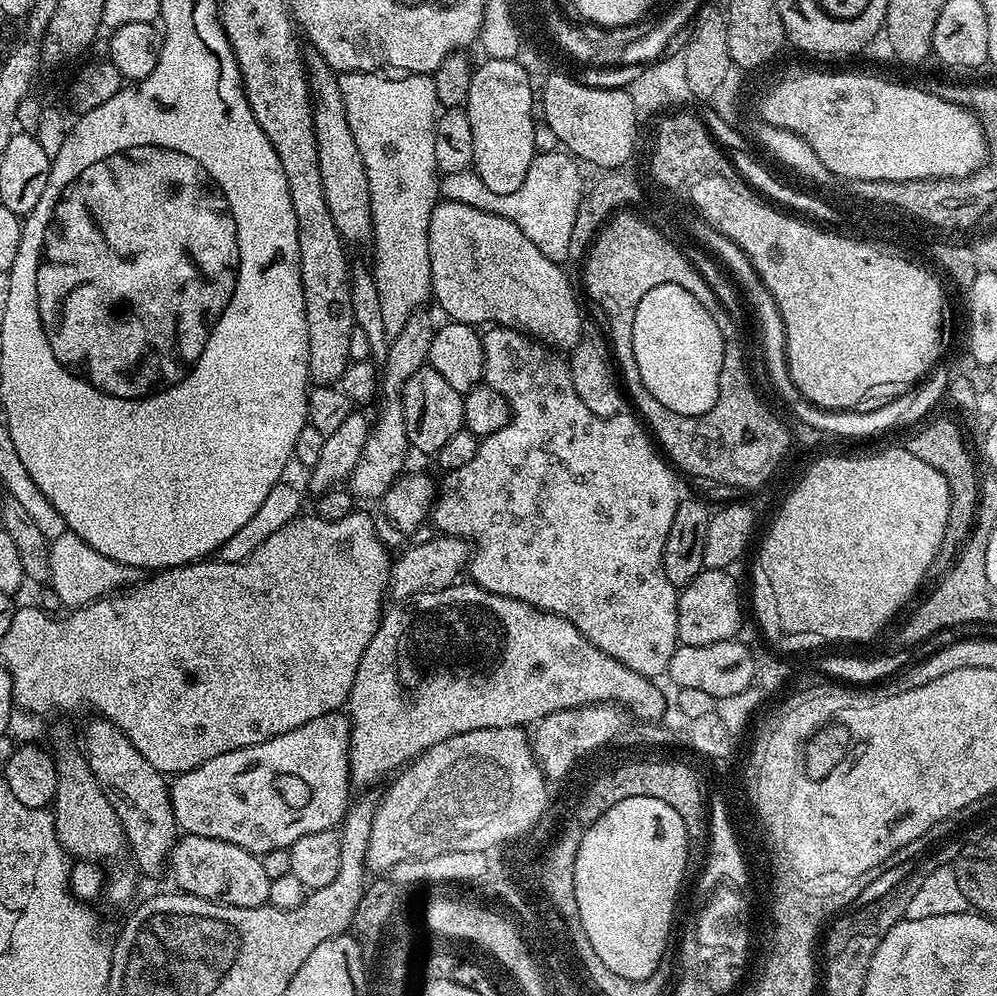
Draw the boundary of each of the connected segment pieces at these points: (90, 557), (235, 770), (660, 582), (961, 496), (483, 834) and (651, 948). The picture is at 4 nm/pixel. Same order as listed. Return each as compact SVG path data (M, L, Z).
M66 531L51 541L50 586L56 591L58 598L62 598L65 609L75 610L83 608L85 604L93 604L96 600L123 589L133 579L131 576L134 576L133 569L98 554L98 550L82 542L82 538L78 538L72 532Z
M340 710L327 712L322 718L298 726L298 730L278 734L278 738L261 744L218 754L218 758L210 758L210 762L202 762L202 766L179 773L170 784L177 829L190 836L234 842L234 846L242 846L242 850L263 854L279 848L288 849L306 834L336 828L350 803L348 751L351 737L352 721L347 715Z
M492 326L483 333L484 341L484 379L483 383L494 386L494 390L498 390L498 394L502 394L508 399L508 407L510 415L508 424L498 430L494 434L483 437L480 441L478 454L474 454L474 458L470 458L470 462L466 462L466 466L462 466L458 470L447 473L438 484L438 495L435 504L432 506L430 515L431 523L436 523L435 531L446 536L463 536L465 540L474 545L474 551L470 556L470 576L471 583L477 584L480 588L490 590L494 594L502 594L506 598L514 598L521 600L527 604L533 604L536 608L541 608L543 612L553 612L562 618L566 618L571 624L579 630L582 635L589 640L594 646L598 646L598 650L602 650L606 654L610 654L610 658L614 658L618 662L622 662L622 666L626 666L630 670L634 670L638 674L649 678L655 678L658 675L667 673L670 666L670 658L674 658L674 650L678 646L680 635L678 634L678 589L670 582L670 578L666 578L666 570L664 569L664 551L666 550L666 534L670 534L670 526L674 526L674 514L678 514L678 506L680 503L676 501L676 484L673 483L673 477L676 474L673 465L658 451L657 445L654 443L653 437L650 435L649 429L635 415L621 414L619 416L599 416L589 410L582 402L582 398L578 398L578 390L574 390L574 382L572 375L568 369L567 363L562 359L559 360L557 353L551 347L545 346L543 343L537 342L533 337L517 332L515 328L502 328Z
M936 420L933 424L926 425L921 432L914 433L906 441L908 452L914 454L914 458L922 458L926 466L934 466L934 470L938 470L938 474L946 478L950 490L950 514L946 518L946 534L942 538L942 546L934 562L928 568L928 576L932 578L945 576L956 563L964 541L972 535L972 526L976 522L976 507L980 501L981 477L976 476L976 464L972 461L967 446L964 445L966 436L960 424L959 426L952 420Z
M487 728L486 730L470 730L458 734L454 738L446 738L446 742L438 742L430 746L421 756L417 756L395 777L396 781L388 788L388 793L379 797L374 822L370 826L370 846L368 847L368 868L376 871L376 874L384 874L391 870L398 862L407 860L420 860L424 856L432 856L433 853L443 852L445 849L473 849L484 848L485 845L494 844L497 840L503 840L505 836L512 836L520 832L521 828L527 828L540 815L544 807L544 785L540 781L540 773L529 756L528 745L525 744L526 734L523 728Z
M645 796L626 798L626 802L618 802L618 806L610 806L610 810L606 810L606 814L602 814L602 818L587 825L583 832L584 837L579 837L578 840L578 858L574 862L574 894L578 898L576 915L582 922L582 930L590 942L590 946L594 946L594 954L598 954L601 962L610 970L614 970L614 974L622 974L622 978L627 980L650 978L654 974L654 970L658 970L664 952L669 951L668 935L672 932L672 915L676 912L676 900L680 900L682 896L682 893L676 888L676 880L680 880L680 868L685 868L689 864L688 831L682 814L678 814L678 810L674 810L674 806L670 806L658 798L646 798Z

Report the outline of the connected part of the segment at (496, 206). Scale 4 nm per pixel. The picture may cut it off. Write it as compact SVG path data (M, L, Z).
M567 151L539 153L530 162L530 170L526 170L526 182L522 182L514 194L494 194L494 190L487 188L486 182L478 178L476 171L467 168L447 173L440 182L440 195L446 200L510 218L510 222L514 222L514 226L518 226L518 230L522 230L522 234L526 234L546 258L564 262L568 260L570 234L574 234L574 214L578 214L578 202L586 191L579 167L576 157Z

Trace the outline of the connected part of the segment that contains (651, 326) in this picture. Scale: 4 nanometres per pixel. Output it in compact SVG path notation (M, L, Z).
M679 282L654 286L654 290L649 290L642 297L642 302L638 302L638 310L634 314L634 358L638 374L642 374L642 382L646 382L646 390L650 390L662 406L683 416L701 416L709 412L720 393L725 347L726 335L718 330L712 311Z

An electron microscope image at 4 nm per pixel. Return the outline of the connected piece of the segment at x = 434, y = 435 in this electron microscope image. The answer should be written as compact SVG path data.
M425 366L414 370L400 395L402 414L406 418L406 434L409 445L420 452L434 454L464 428L464 397L438 370Z

